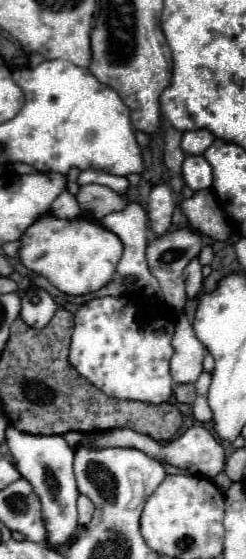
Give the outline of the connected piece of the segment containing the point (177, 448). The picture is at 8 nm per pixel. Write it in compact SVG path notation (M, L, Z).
M190 427L184 435L180 435L178 439L170 441L170 443L158 443L154 441L152 437L146 437L146 435L140 435L132 429L114 429L114 431L108 431L108 433L102 433L92 445L96 445L98 449L104 449L104 447L134 447L134 449L140 449L144 451L146 455L154 457L154 459L160 459L160 461L166 461L170 465L176 465L180 469L186 469L190 471L192 475L204 475L204 477L216 477L222 469L224 469L224 461L226 461L226 455L224 455L224 447L222 443L210 435L208 429L204 427Z

